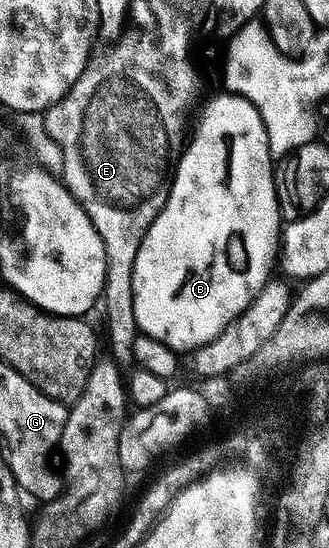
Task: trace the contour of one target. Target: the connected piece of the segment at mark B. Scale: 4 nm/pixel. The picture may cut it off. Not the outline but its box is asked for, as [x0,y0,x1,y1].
[130,91,282,351]

